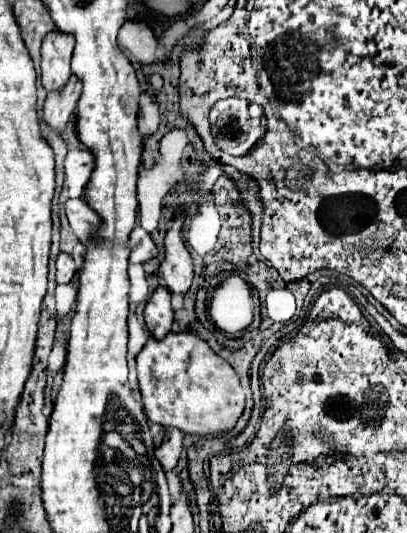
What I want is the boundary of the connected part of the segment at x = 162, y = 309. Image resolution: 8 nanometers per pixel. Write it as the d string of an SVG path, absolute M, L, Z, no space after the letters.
M159 287L153 293L153 297L149 299L149 303L145 305L143 317L145 317L145 325L151 333L151 337L163 339L171 331L171 323L173 323L171 293L167 293L167 289Z

